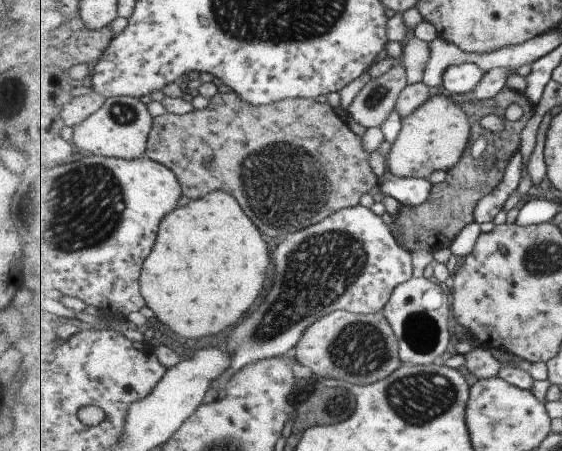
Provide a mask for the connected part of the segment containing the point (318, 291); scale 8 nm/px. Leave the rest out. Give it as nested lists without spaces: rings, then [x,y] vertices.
[[[364,205],[342,209],[321,223],[292,233],[274,251],[274,263],[275,273],[269,293],[258,308],[232,330],[227,342],[220,346],[231,356],[229,369],[219,379],[222,385],[251,364],[286,356],[290,349],[297,348],[312,323],[336,309],[348,309],[348,312],[354,311],[359,315],[383,312],[394,289],[413,278],[412,252],[396,241],[384,219]]]

